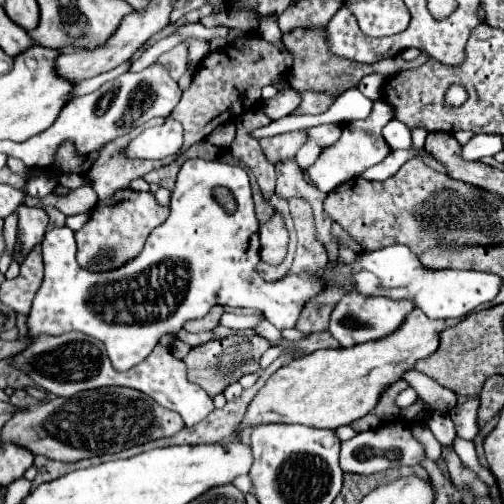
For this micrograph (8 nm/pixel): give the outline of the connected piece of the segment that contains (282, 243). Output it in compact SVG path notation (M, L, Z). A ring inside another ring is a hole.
M273 215L265 225L261 225L259 233L261 233L261 259L271 265L281 263L285 259L289 241L283 219L279 215Z

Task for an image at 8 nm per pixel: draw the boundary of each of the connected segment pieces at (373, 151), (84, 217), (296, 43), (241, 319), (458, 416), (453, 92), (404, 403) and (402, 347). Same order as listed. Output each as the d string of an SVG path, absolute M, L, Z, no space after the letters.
M375 101L373 111L367 119L363 121L353 121L349 125L343 127L343 133L339 137L337 143L325 147L321 151L321 157L307 169L301 169L301 173L307 173L309 179L315 183L315 187L323 193L333 191L335 187L339 187L341 183L359 177L365 169L377 165L383 161L383 157L389 155L389 145L385 143L381 129L393 119L393 109L385 103L385 101Z
M91 211L79 213L79 215L71 215L71 217L67 217L67 227L69 227L71 231L79 231L79 229L89 221L89 217L91 217Z
M297 29L297 31L285 33L283 35L283 43L291 51L291 55L293 55L293 67L289 71L289 83L291 83L291 87L295 87L295 89L311 89L311 91L325 89L325 91L333 91L335 95L341 95L343 91L357 87L359 81L361 81L361 77L365 77L369 73L379 73L387 79L387 77L391 77L397 71L419 67L421 63L425 63L429 59L429 55L423 53L415 61L405 61L405 59L401 59L397 55L397 57L383 59L371 65L355 63L355 61L349 61L349 59L345 61L345 59L339 59L339 57L327 57L327 59L321 61L321 55L331 55L327 51L327 47L325 47L325 31L321 31L321 29L315 29L315 31Z
M225 313L221 317L221 325L233 327L233 329L243 329L243 327L257 327L265 317L261 313L253 315L235 315L235 313Z
M469 399L461 405L457 405L449 411L449 415L456 427L456 433L459 437L473 441L475 435L479 433L477 427L477 409L479 409L479 401Z
M453 85L449 91L447 91L447 103L449 105L461 105L465 99L467 99L467 93L465 93L465 89L461 87L461 85Z
M408 387L397 396L395 402L400 409L404 409L412 405L417 398L418 395L416 391L412 387Z
M413 309L405 323L379 341L361 343L349 349L323 349L297 357L277 369L259 389L247 407L237 435L245 429L267 423L299 423L317 429L337 429L365 417L375 409L381 391L401 379L415 361L431 355L439 347L439 333L453 327L455 319L429 319L421 309Z

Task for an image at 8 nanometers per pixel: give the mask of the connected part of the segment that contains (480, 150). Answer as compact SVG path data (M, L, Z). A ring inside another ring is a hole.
M475 135L463 149L463 159L479 161L483 157L493 157L495 153L503 151L503 137L501 135Z

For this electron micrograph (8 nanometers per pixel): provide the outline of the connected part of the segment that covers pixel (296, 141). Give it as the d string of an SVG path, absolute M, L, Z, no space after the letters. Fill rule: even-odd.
M291 131L291 133L281 133L275 137L263 137L259 143L267 159L276 164L278 162L294 158L301 145L307 139L307 131Z

